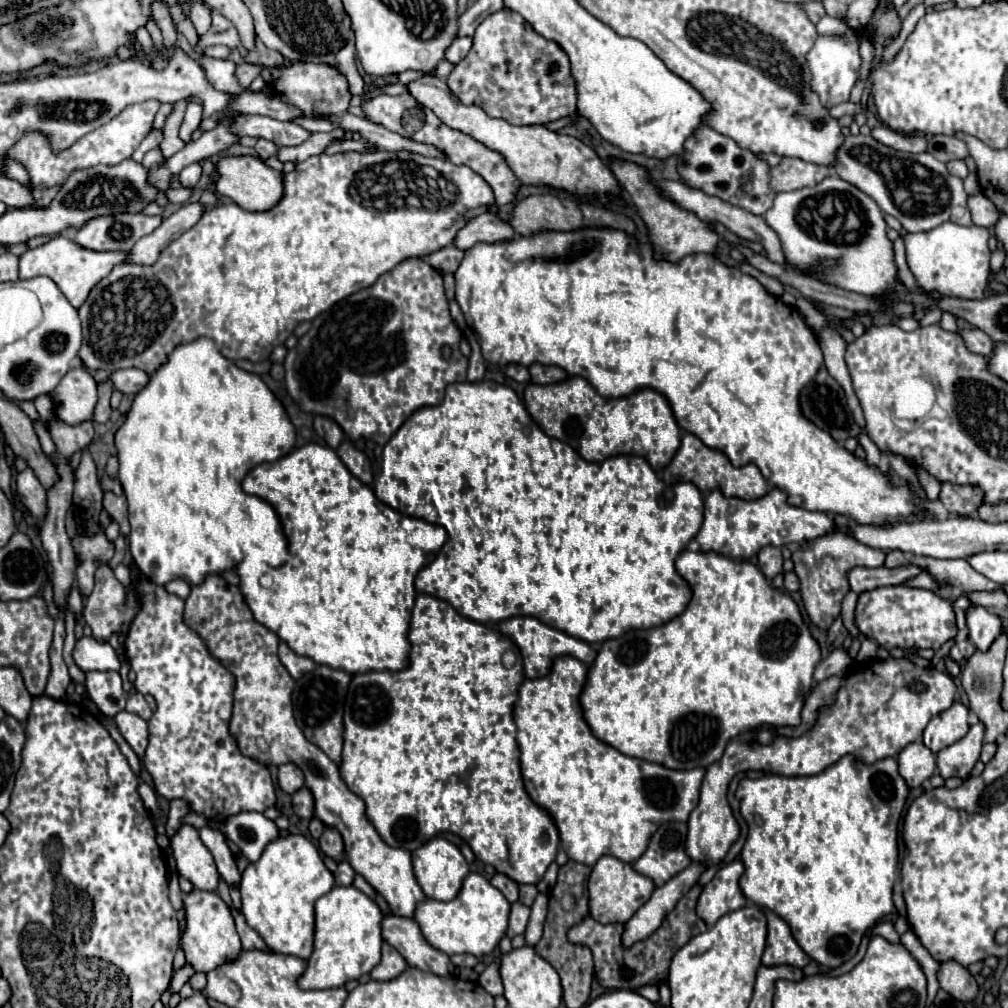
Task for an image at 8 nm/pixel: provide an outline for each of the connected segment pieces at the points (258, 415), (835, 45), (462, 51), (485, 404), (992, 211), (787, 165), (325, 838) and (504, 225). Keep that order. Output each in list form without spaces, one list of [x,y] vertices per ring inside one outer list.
[[[200,337],[200,339],[194,339],[192,343],[182,343],[178,345],[170,355],[168,355],[168,361],[164,365],[160,365],[152,375],[150,375],[150,381],[148,385],[136,393],[132,405],[130,405],[130,411],[124,419],[124,423],[120,425],[120,429],[116,431],[114,435],[114,447],[116,447],[116,453],[118,453],[118,463],[120,463],[120,471],[118,471],[118,479],[122,483],[122,489],[124,489],[124,495],[128,499],[128,515],[130,515],[130,553],[134,557],[134,563],[136,567],[144,573],[146,579],[152,579],[152,583],[156,585],[166,585],[168,581],[172,579],[184,579],[188,581],[190,585],[198,585],[208,573],[220,573],[220,571],[226,571],[226,569],[232,569],[236,563],[242,561],[242,551],[246,547],[256,547],[258,551],[264,551],[264,559],[268,559],[268,563],[272,567],[278,567],[282,565],[286,559],[288,559],[288,547],[286,547],[286,537],[282,533],[282,527],[280,527],[280,521],[278,521],[278,515],[276,511],[272,509],[272,505],[268,505],[266,501],[262,501],[260,497],[254,497],[254,495],[246,495],[242,491],[242,479],[246,477],[246,473],[256,467],[258,463],[264,463],[264,461],[276,461],[280,457],[284,457],[292,445],[294,445],[294,427],[290,423],[290,419],[286,417],[286,411],[284,407],[280,405],[280,401],[272,395],[272,391],[266,387],[266,383],[254,375],[254,373],[248,373],[240,367],[236,367],[230,359],[226,359],[224,355],[220,355],[220,351],[216,349],[216,343],[208,337]]]
[[[848,31],[848,41],[836,35],[818,35],[814,47],[810,49],[810,53],[806,55],[808,65],[812,69],[812,89],[818,91],[820,101],[824,107],[834,107],[840,105],[844,101],[848,101],[850,91],[858,79],[858,69],[860,69],[860,55],[858,55],[858,41],[860,41],[860,33],[856,31]]]
[[[458,37],[458,39],[448,47],[446,59],[456,65],[456,63],[460,63],[460,61],[468,55],[470,47],[472,47],[472,37]]]
[[[464,381],[464,383],[448,385],[444,401],[440,405],[420,407],[418,411],[414,411],[402,423],[396,435],[392,435],[392,439],[384,447],[384,453],[371,467],[374,473],[374,495],[382,503],[390,505],[402,515],[424,519],[448,531],[448,541],[444,543],[436,559],[416,575],[416,591],[448,601],[452,607],[456,607],[456,611],[460,611],[460,615],[468,619],[474,619],[478,623],[500,623],[508,617],[530,615],[576,639],[588,643],[600,643],[612,637],[620,637],[624,631],[630,629],[648,629],[648,627],[664,625],[670,619],[678,617],[686,609],[692,597],[688,583],[676,573],[674,561],[686,549],[688,541],[694,539],[696,533],[700,531],[700,523],[702,523],[700,491],[692,483],[676,483],[668,487],[652,471],[648,461],[638,455],[616,455],[602,463],[584,461],[570,445],[564,445],[562,441],[544,435],[544,431],[540,431],[536,421],[528,415],[518,395],[506,385],[494,381],[480,381],[480,383]]]
[[[982,193],[978,195],[970,195],[968,197],[968,207],[972,211],[972,221],[974,225],[980,225],[980,227],[988,227],[992,229],[994,223],[998,221],[1000,213],[998,209],[994,207],[994,203],[990,199],[986,199]]]
[[[784,157],[778,167],[772,167],[770,185],[776,193],[794,191],[794,189],[802,189],[802,187],[814,187],[828,175],[830,175],[830,169],[824,165]]]
[[[330,827],[324,829],[324,833],[320,837],[320,849],[324,851],[324,855],[332,857],[336,863],[344,861],[344,843],[336,829],[330,829]]]
[[[486,211],[480,217],[472,219],[462,231],[458,231],[454,245],[466,251],[478,241],[502,243],[502,241],[512,241],[514,235],[516,231],[512,231],[512,225],[508,223],[508,219],[500,219],[498,215]]]

